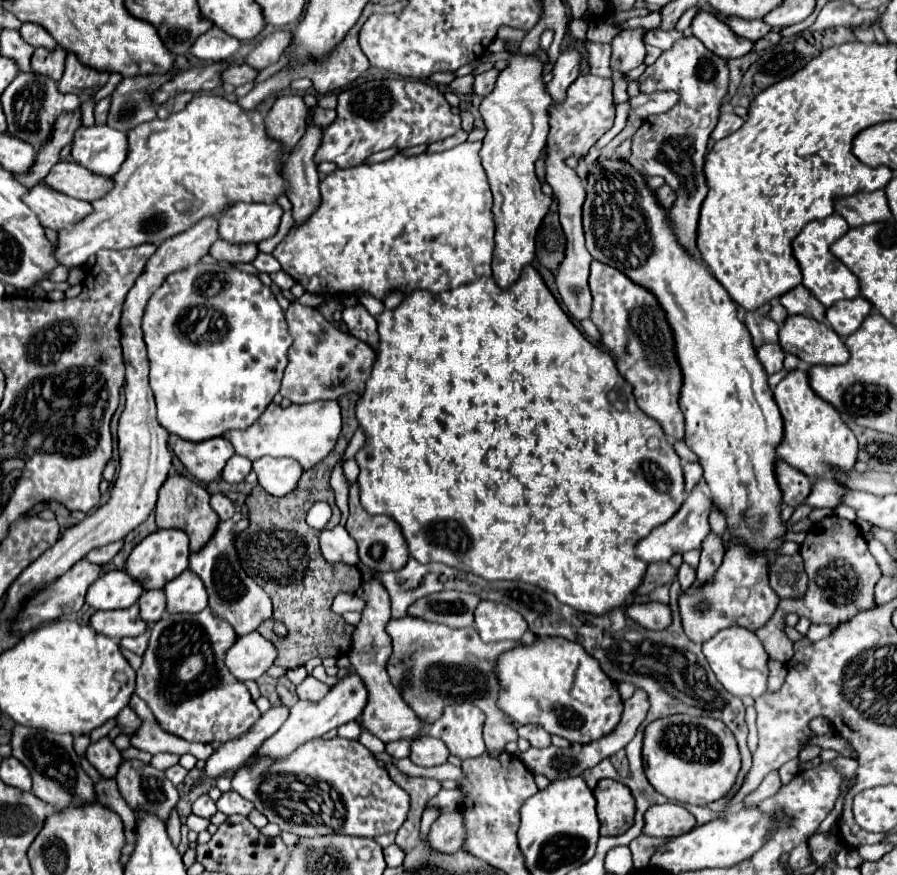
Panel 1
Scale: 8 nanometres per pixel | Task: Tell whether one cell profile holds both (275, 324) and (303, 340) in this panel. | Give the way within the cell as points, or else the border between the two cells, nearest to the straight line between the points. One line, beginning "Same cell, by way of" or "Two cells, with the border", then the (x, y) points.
Two cells, with the border (279, 392), (284, 370), (289, 362), (288, 350), (293, 344), (285, 312)

